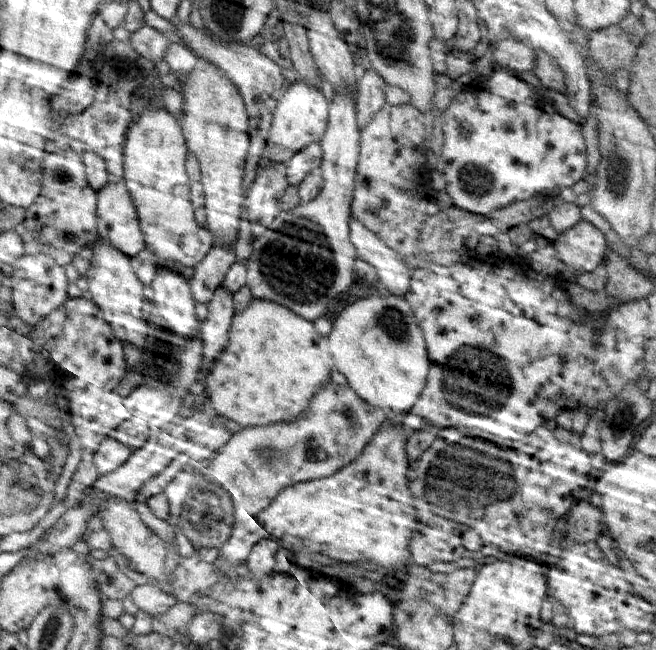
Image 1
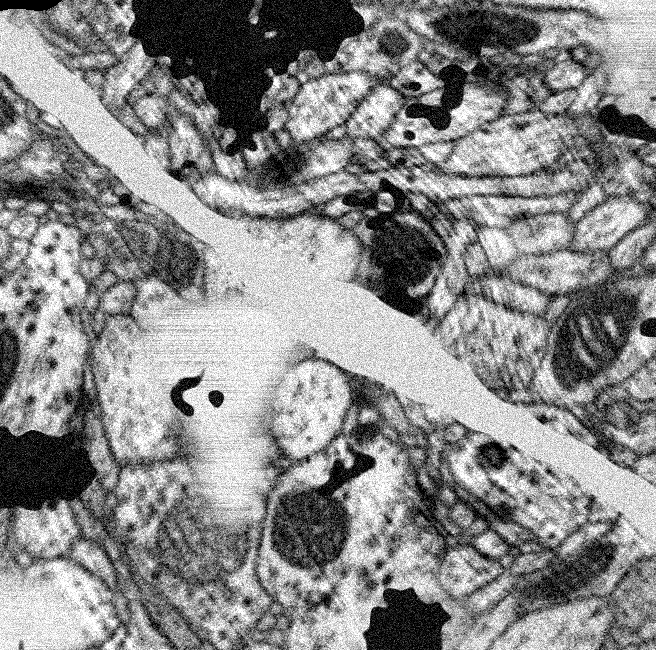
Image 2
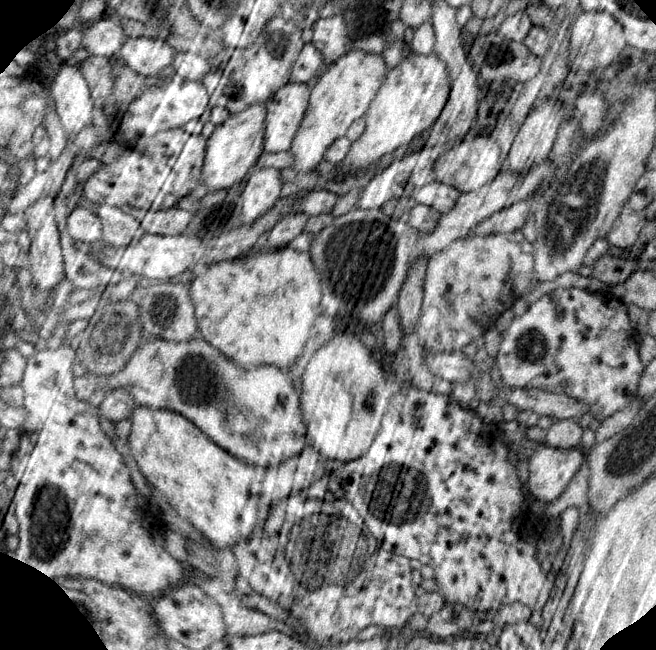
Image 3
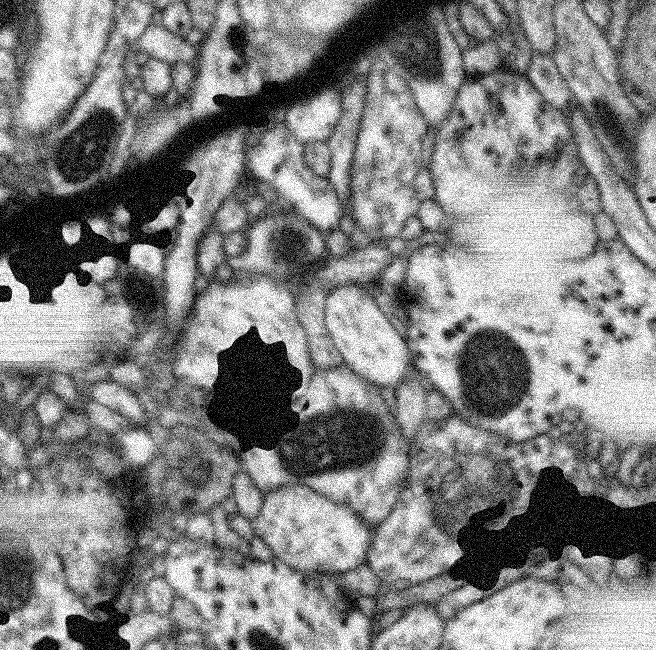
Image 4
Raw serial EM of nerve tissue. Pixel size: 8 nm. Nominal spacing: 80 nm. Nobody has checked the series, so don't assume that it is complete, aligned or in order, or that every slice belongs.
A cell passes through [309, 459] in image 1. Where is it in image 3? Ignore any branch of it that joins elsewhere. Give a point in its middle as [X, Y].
[256, 416]

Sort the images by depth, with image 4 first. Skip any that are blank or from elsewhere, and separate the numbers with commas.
4, 2, 3, 1

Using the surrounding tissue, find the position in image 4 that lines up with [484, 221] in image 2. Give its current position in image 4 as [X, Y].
[278, 130]

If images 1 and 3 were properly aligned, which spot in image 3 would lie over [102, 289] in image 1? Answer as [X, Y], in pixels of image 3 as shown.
[218, 149]

